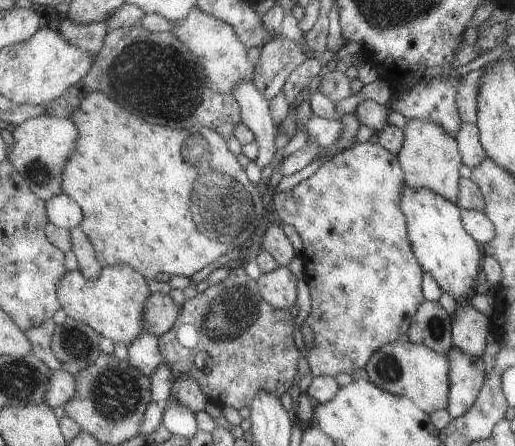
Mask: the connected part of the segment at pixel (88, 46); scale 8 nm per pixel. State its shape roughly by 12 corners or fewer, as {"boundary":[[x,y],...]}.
{"boundary":[[64,16],[59,30],[97,58],[105,47],[106,21],[82,24]]}

